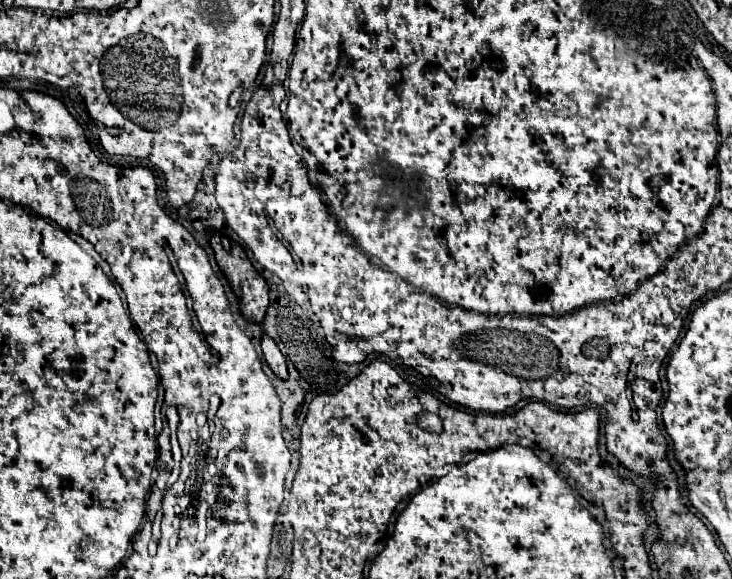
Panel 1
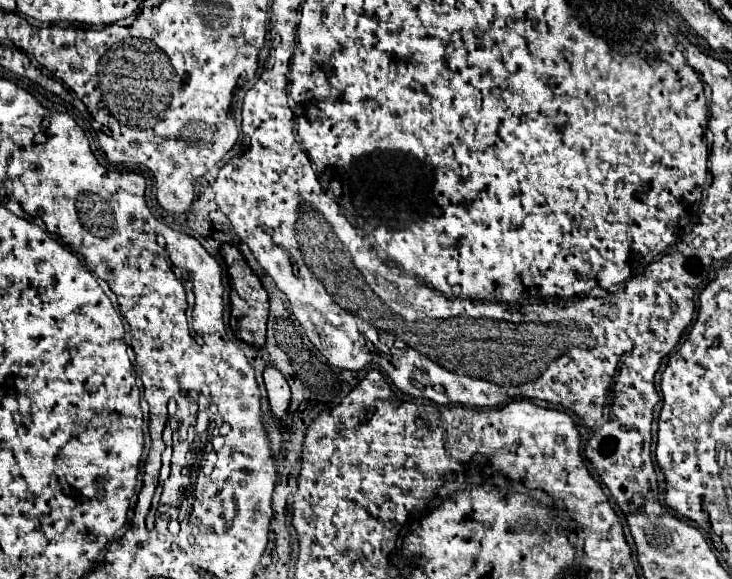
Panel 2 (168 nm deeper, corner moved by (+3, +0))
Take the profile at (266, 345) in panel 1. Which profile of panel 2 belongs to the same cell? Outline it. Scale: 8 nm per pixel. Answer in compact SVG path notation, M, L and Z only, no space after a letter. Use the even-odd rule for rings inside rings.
M273 366L265 368L263 378L265 378L265 388L267 388L271 414L273 414L273 418L277 418L279 424L283 424L287 420L287 406L291 402L291 392L289 392L287 380Z

